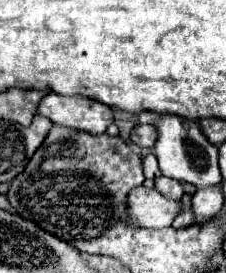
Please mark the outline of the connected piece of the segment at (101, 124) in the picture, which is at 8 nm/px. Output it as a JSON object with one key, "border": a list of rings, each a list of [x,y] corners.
{"border":[[[49,92],[39,102],[37,112],[53,124],[85,130],[89,134],[103,134],[113,122],[113,112],[109,106],[101,106],[99,102],[83,96],[59,96],[55,92]]]}

